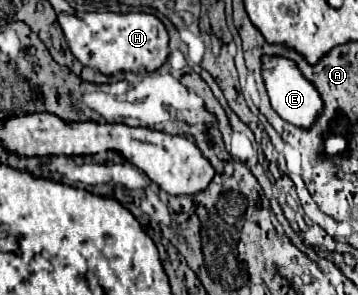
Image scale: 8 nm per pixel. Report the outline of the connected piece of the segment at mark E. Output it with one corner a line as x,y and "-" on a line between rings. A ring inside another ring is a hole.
264,57
264,83
266,83
266,89
268,89
268,97
270,97
270,103
272,103
272,109
288,123
292,125
298,125
298,127
312,127
312,121
314,117
322,111
322,99
318,95
318,91
314,89
314,85
310,81
304,79
304,75
300,73
300,69
288,61
288,59
270,59
270,57

